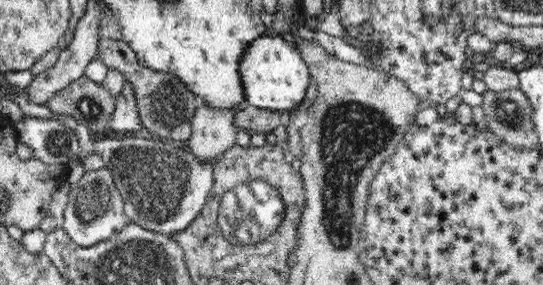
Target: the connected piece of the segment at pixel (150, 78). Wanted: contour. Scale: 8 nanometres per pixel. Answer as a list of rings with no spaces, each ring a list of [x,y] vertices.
[[[100,40],[98,42],[97,57],[106,67],[120,71],[132,87],[138,106],[138,113],[143,127],[134,132],[126,132],[125,137],[140,137],[145,139],[161,139],[170,143],[181,144],[190,138],[191,120],[196,108],[196,98],[185,88],[185,84],[176,76],[152,71],[150,68],[137,63],[136,55],[132,48],[123,41]]]

